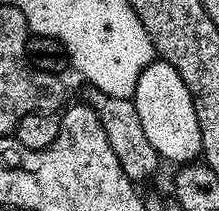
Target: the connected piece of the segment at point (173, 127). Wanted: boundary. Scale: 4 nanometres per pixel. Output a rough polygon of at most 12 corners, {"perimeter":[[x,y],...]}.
{"perimeter":[[154,59],[131,100],[158,158],[202,156],[193,97]]}

